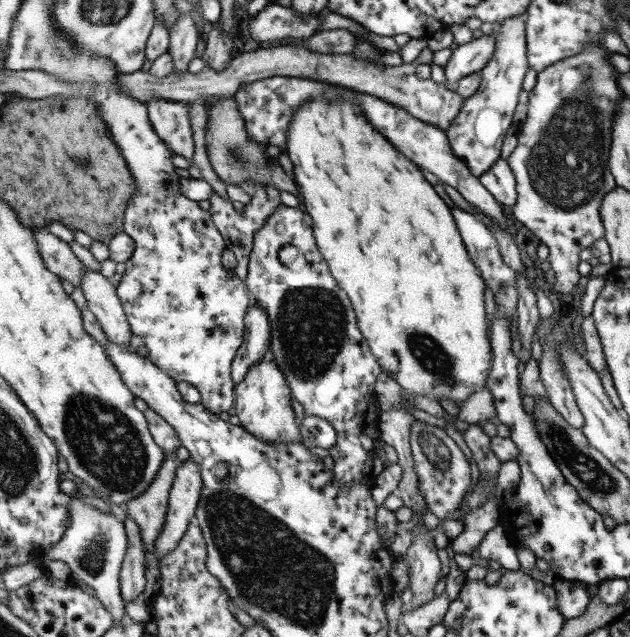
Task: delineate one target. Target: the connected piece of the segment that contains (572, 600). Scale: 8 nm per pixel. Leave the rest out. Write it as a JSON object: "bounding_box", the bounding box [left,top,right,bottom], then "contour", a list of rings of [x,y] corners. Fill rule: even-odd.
{"bounding_box":[553,579,594,620],"contour":[[[556,579],[553,587],[558,593],[561,613],[568,620],[579,617],[587,611],[594,592],[592,586],[574,580]]]}

